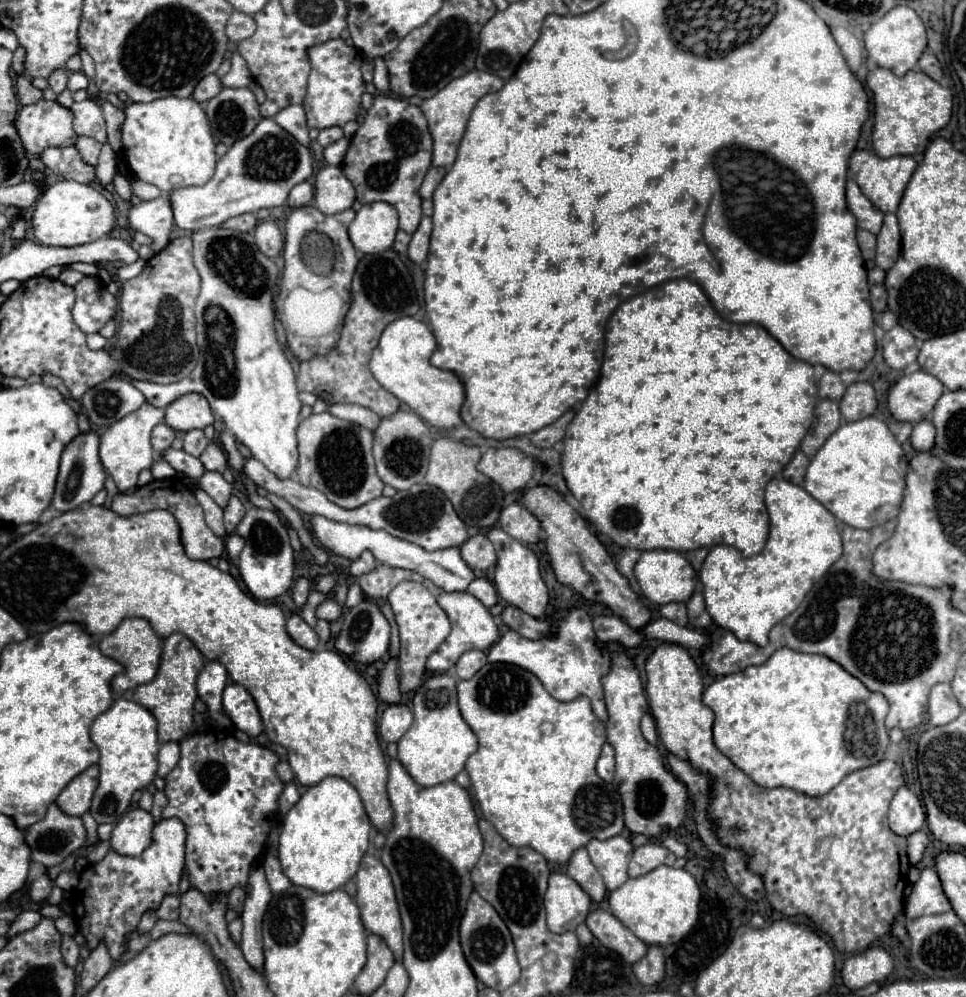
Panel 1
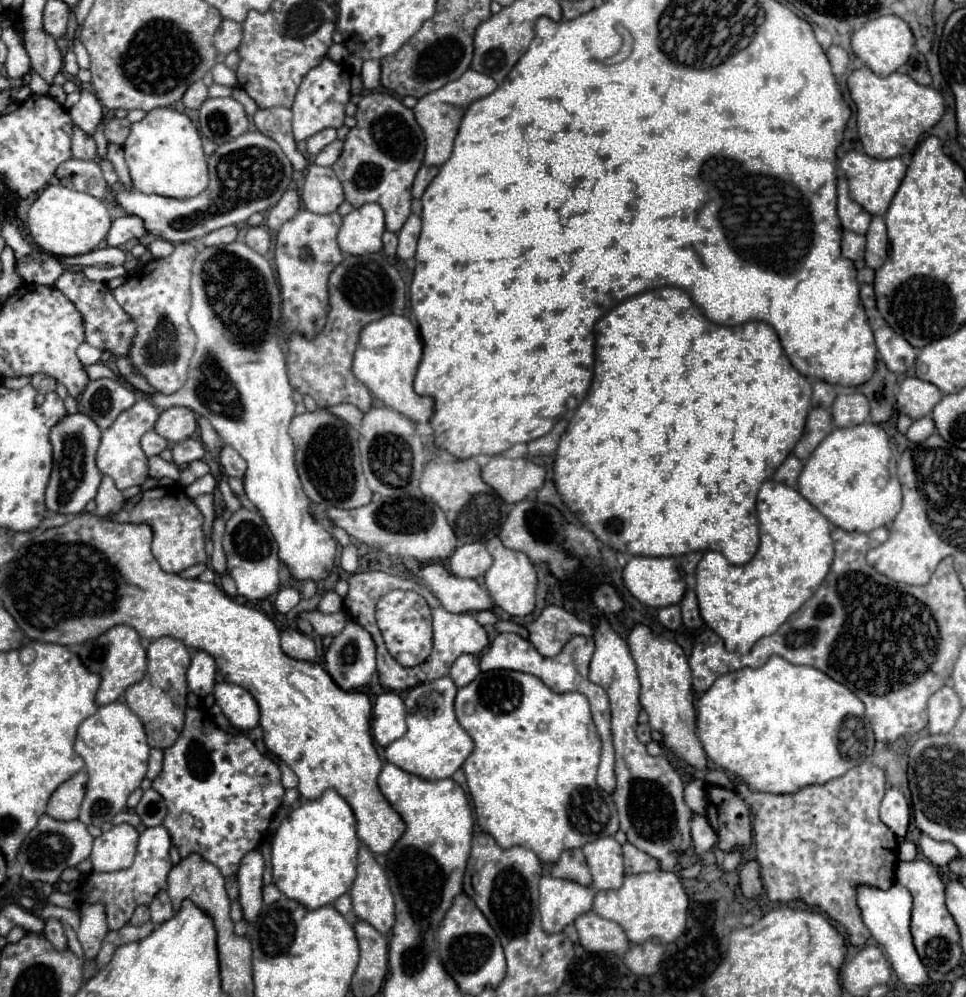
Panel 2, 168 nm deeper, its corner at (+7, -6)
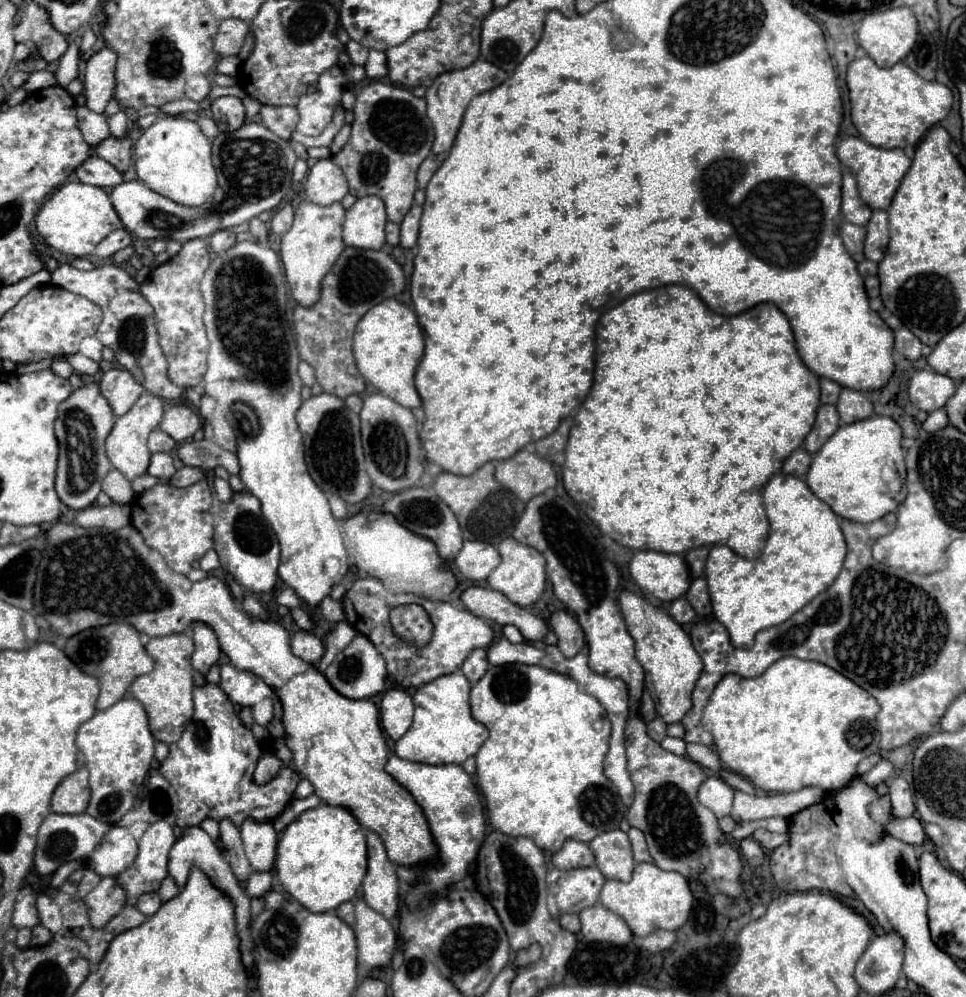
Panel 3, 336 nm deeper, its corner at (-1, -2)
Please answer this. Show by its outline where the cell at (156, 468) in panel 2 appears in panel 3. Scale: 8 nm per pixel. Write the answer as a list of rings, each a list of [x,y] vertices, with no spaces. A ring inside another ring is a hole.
[[[154,453],[148,465],[148,475],[152,477],[160,477],[160,479],[170,479],[174,475],[174,465],[172,465],[172,457],[168,453]]]

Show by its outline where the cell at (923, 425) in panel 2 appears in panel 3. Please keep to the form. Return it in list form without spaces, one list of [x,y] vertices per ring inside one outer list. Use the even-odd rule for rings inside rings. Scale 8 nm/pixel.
[[[944,409],[932,411],[932,413],[928,415],[928,419],[922,423],[922,427],[924,427],[926,431],[930,431],[930,433],[948,427],[948,415],[946,415],[946,411],[944,411]]]

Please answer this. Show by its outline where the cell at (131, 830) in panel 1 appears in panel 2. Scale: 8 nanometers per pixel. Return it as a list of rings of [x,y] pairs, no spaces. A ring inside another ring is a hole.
[[[114,825],[94,839],[94,849],[90,855],[94,871],[120,871],[132,865],[136,855],[136,841],[140,833],[128,825]]]

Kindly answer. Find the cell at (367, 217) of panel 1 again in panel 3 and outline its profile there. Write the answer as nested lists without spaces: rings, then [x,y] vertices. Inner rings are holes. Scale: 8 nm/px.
[[[368,195],[356,199],[356,203],[346,211],[344,221],[344,243],[358,249],[382,249],[386,209],[380,197]]]

